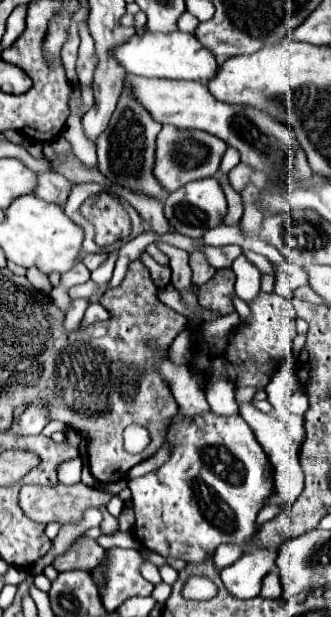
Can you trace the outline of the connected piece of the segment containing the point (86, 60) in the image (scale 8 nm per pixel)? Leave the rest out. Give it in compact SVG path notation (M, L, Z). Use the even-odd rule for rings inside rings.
M86 20L80 22L78 26L78 32L80 32L80 56L78 56L78 62L76 62L76 70L78 70L78 78L80 78L80 84L82 86L92 86L92 78L94 78L94 70L98 66L98 56L96 56L96 50L94 50L94 38L90 36L90 30L88 30L88 24Z

